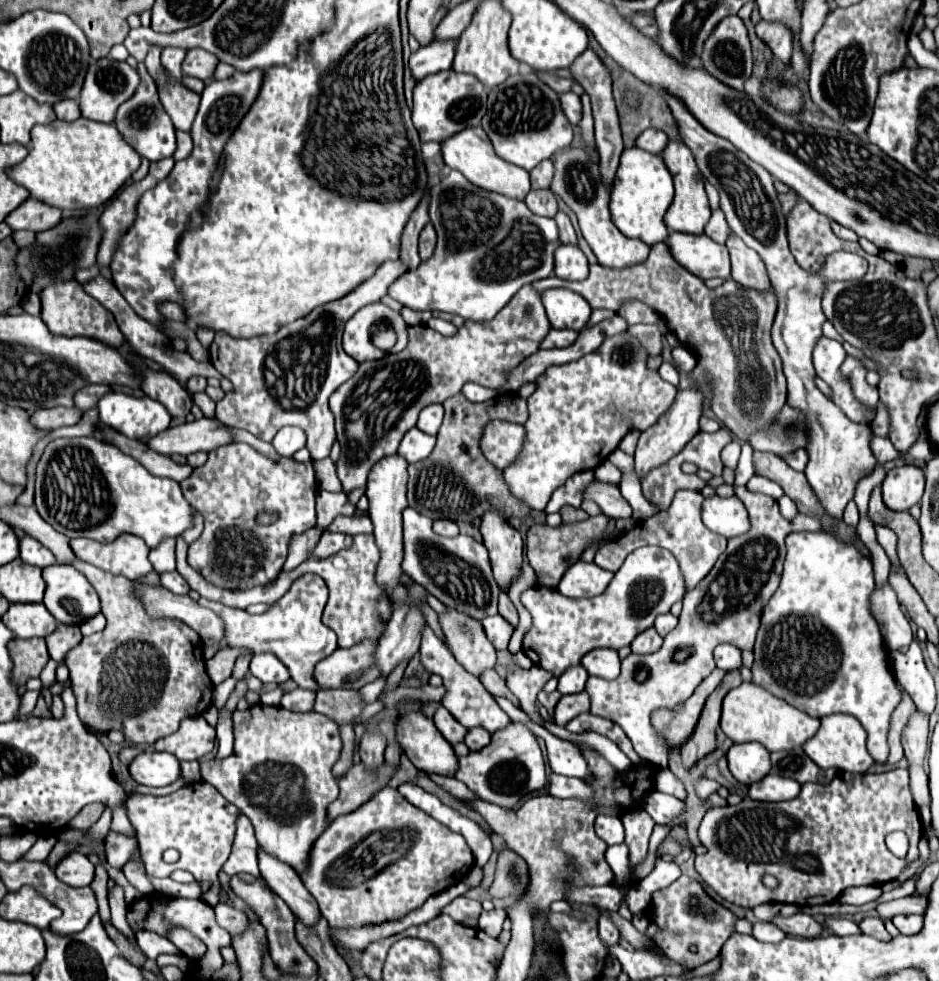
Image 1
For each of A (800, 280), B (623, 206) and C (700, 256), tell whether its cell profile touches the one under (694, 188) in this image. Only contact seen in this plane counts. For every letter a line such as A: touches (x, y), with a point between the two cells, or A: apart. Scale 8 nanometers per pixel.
A: touches (694, 158)
B: touches (673, 195)
C: touches (686, 232)

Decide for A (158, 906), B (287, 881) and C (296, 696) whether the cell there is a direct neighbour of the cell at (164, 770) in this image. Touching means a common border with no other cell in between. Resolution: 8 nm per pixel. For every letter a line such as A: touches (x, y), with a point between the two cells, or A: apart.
A: apart
B: apart
C: apart

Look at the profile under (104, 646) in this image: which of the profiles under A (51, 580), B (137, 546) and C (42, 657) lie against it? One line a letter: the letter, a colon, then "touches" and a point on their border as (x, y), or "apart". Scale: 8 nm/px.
A: touches (89, 582)
B: touches (111, 572)
C: apart

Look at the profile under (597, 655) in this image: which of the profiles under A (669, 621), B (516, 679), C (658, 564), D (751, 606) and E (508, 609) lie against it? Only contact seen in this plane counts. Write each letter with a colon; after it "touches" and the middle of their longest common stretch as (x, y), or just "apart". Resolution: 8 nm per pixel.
A: apart
B: apart
C: touches (596, 648)
D: touches (608, 679)
E: apart

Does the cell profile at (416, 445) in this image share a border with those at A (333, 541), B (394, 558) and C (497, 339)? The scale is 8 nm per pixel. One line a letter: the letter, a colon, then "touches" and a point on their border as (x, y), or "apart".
A: apart
B: touches (403, 458)
C: touches (403, 436)

